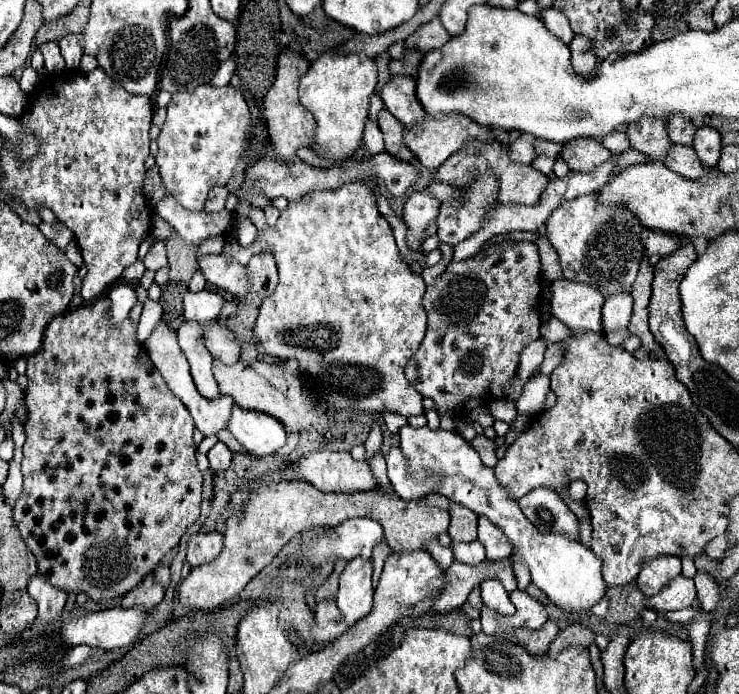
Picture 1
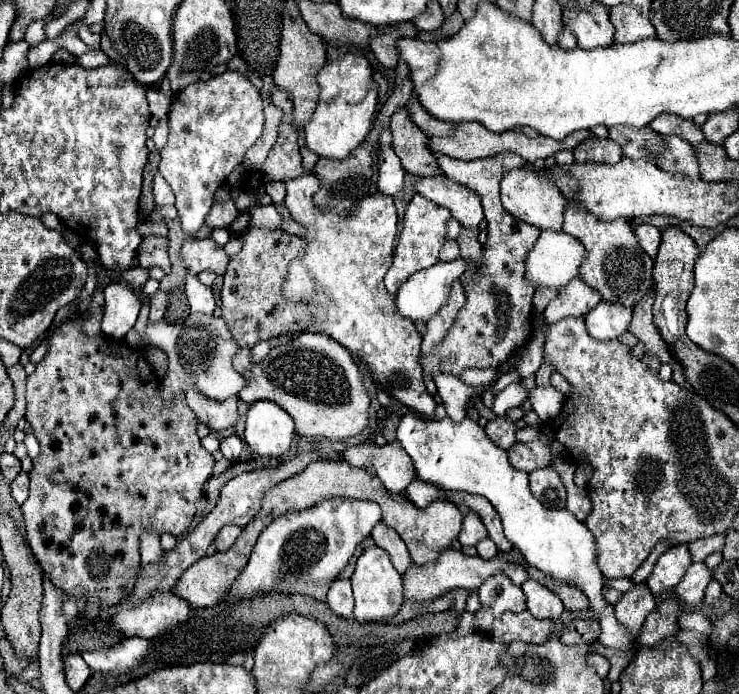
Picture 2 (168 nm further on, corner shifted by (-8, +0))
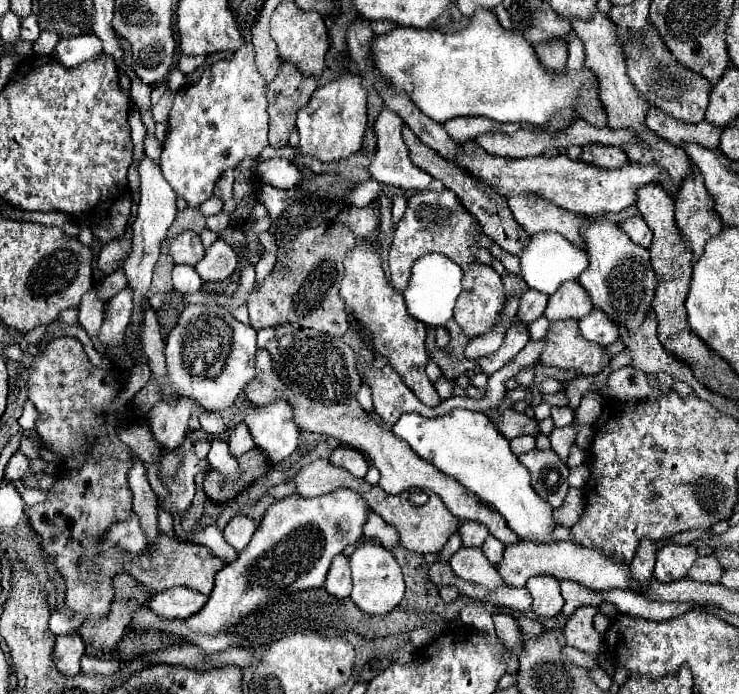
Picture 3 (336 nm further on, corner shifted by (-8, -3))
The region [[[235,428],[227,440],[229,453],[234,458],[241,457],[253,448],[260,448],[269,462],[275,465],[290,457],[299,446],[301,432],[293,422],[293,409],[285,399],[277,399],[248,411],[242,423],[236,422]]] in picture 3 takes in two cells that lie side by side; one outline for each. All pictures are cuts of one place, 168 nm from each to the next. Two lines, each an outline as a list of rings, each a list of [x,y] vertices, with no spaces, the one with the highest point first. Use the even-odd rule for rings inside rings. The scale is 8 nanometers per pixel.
[[[277,399],[271,403],[257,406],[256,409],[248,411],[243,422],[250,430],[255,448],[260,448],[272,465],[283,462],[299,446],[301,432],[293,422],[293,409],[285,399]]]
[[[236,422],[235,428],[227,440],[227,445],[229,453],[234,458],[237,458],[255,448],[255,443],[250,434],[250,430],[244,422]]]

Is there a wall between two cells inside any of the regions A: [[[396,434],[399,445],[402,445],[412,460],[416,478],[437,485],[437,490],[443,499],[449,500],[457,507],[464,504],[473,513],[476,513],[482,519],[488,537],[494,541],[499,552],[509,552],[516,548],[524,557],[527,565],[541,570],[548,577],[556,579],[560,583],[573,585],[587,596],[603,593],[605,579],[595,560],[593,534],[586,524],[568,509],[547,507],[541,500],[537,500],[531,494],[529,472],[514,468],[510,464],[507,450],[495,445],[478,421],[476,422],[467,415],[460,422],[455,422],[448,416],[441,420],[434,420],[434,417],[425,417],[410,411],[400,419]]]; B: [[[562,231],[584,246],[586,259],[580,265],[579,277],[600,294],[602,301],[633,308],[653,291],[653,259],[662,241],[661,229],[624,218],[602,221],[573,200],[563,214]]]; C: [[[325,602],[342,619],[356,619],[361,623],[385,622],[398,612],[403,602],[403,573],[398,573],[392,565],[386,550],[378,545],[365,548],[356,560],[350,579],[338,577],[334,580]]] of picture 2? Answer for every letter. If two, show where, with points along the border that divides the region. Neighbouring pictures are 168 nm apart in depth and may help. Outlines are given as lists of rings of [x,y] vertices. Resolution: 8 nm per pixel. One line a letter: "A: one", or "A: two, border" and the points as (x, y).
A: two, border (437, 486), (440, 485), (445, 489), (483, 495), (499, 516), (503, 534), (513, 547)
B: two, border (634, 224), (633, 234), (637, 239), (637, 243), (652, 259)
C: two, border (350, 579), (354, 601), (352, 609), (354, 618)

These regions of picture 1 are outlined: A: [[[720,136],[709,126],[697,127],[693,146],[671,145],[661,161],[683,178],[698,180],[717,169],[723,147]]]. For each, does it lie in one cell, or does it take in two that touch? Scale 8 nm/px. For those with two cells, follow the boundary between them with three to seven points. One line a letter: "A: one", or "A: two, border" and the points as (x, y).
A: two, border (691, 146), (698, 159), (712, 169)

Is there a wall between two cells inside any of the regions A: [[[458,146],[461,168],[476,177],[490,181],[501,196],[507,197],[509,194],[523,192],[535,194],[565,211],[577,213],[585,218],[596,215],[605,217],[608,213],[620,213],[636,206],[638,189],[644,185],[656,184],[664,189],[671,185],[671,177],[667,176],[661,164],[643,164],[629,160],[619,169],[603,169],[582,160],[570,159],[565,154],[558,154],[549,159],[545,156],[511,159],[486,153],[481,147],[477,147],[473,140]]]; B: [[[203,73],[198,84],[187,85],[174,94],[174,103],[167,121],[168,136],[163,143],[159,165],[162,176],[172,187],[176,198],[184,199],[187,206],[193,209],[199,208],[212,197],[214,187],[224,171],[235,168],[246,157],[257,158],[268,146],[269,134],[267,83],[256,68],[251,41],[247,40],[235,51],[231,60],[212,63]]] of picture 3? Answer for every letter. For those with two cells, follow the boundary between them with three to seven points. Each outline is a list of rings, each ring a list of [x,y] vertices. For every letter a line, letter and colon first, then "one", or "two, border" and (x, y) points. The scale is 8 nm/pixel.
A: one
B: one

